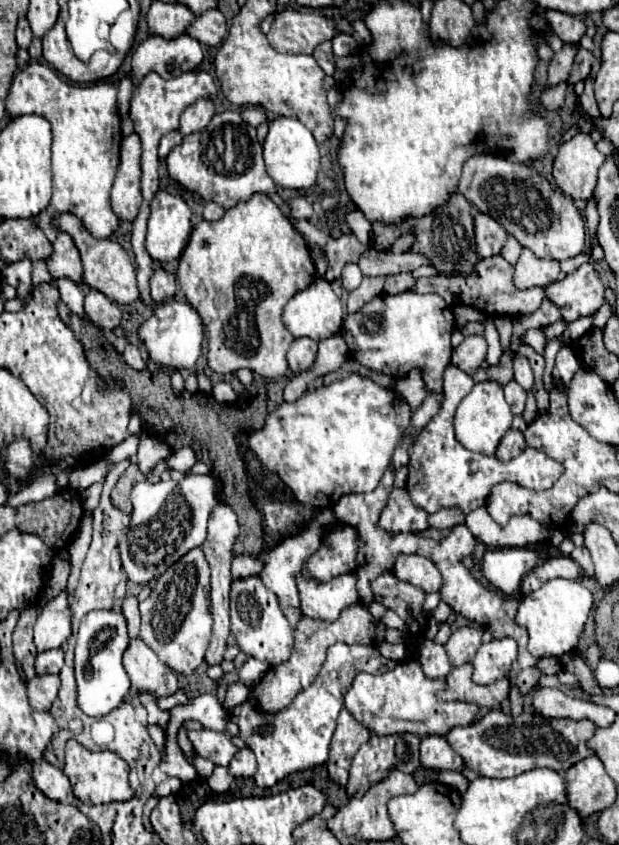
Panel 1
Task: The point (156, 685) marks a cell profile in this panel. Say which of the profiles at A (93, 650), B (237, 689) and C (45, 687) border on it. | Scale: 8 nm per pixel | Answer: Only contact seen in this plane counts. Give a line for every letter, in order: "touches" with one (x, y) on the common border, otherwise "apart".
A: touches (123, 665)
B: apart
C: apart

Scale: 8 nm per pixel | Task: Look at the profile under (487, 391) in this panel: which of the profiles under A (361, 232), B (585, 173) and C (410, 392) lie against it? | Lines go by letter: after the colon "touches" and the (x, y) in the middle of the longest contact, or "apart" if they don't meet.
A: apart
B: apart
C: apart

